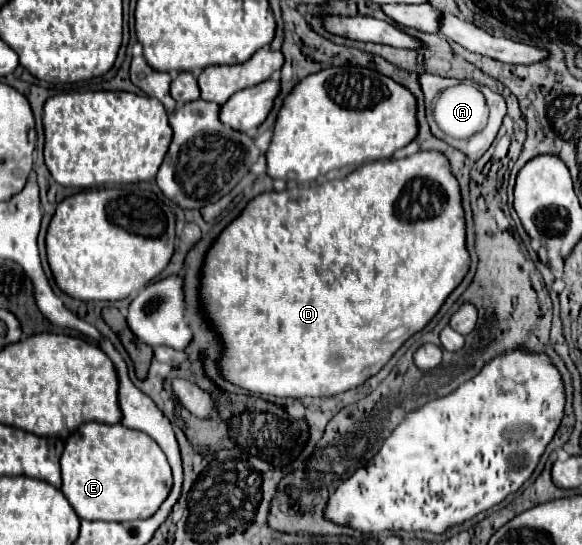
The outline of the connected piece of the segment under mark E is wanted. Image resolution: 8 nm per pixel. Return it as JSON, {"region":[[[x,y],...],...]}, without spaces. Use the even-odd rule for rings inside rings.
{"region":[[[89,422],[79,426],[79,430],[73,432],[65,444],[61,456],[61,474],[63,474],[63,486],[61,486],[63,494],[67,496],[77,516],[85,520],[127,522],[127,520],[151,518],[165,502],[165,498],[171,494],[173,488],[171,466],[165,454],[161,452],[161,448],[157,446],[157,442],[149,438],[145,432],[125,428],[123,424],[109,426],[109,424]]]}

